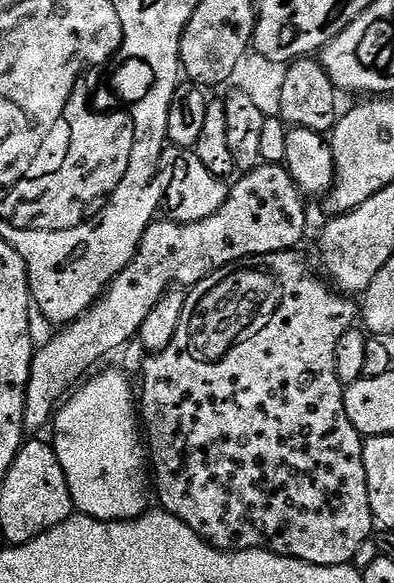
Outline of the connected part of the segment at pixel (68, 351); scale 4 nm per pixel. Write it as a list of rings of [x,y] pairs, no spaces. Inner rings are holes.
[[[261,165],[256,171],[250,172],[249,179],[255,183],[267,183],[267,191],[243,191],[247,187],[247,183],[243,179],[246,178],[239,177],[234,180],[235,187],[239,191],[235,191],[235,187],[228,190],[225,205],[213,217],[206,218],[205,221],[197,223],[176,223],[174,221],[159,223],[160,221],[153,221],[150,223],[141,237],[139,247],[135,250],[135,258],[111,282],[110,287],[103,292],[98,304],[90,307],[82,317],[73,320],[66,329],[60,330],[63,331],[60,335],[53,336],[44,347],[42,344],[36,350],[29,373],[29,385],[25,393],[23,426],[28,432],[39,431],[46,423],[48,426],[60,406],[59,398],[67,390],[70,392],[76,386],[74,383],[94,365],[99,351],[111,351],[114,347],[125,346],[130,339],[133,339],[133,333],[139,332],[145,317],[149,317],[153,305],[157,305],[157,301],[161,301],[161,297],[167,290],[176,285],[182,285],[184,288],[190,289],[187,291],[188,301],[197,301],[191,315],[187,315],[187,341],[185,341],[185,349],[183,349],[185,360],[177,364],[176,358],[166,356],[164,351],[148,358],[151,360],[143,367],[143,391],[141,387],[141,423],[145,428],[146,442],[149,444],[149,463],[150,466],[151,463],[155,466],[153,487],[154,490],[155,487],[159,490],[159,499],[163,502],[160,503],[162,510],[175,515],[181,521],[185,521],[185,525],[189,525],[189,529],[193,529],[193,533],[197,533],[197,537],[201,537],[209,546],[216,547],[218,551],[271,551],[275,555],[287,555],[291,559],[300,559],[318,567],[345,567],[354,560],[351,558],[366,545],[367,538],[371,535],[371,527],[376,526],[375,518],[371,515],[369,485],[363,464],[365,439],[359,434],[359,430],[355,428],[353,421],[349,421],[349,417],[345,413],[345,401],[343,400],[345,385],[337,377],[337,341],[341,341],[341,337],[345,337],[345,333],[356,326],[357,303],[354,298],[336,290],[326,278],[320,277],[318,279],[311,272],[310,265],[295,251],[271,251],[268,255],[255,255],[252,259],[245,260],[241,265],[231,265],[236,262],[234,259],[239,259],[243,255],[243,235],[260,235],[263,239],[273,239],[277,235],[277,229],[295,229],[303,221],[305,196],[293,181],[293,177],[287,172],[286,166]],[[226,266],[227,273],[225,275],[217,273]],[[194,283],[199,284],[192,289],[191,286]]]

